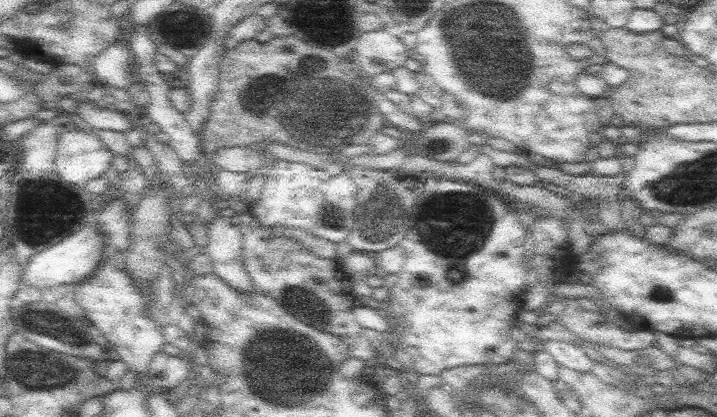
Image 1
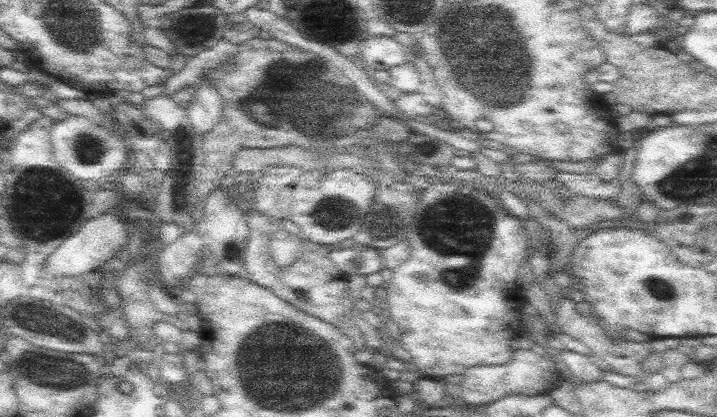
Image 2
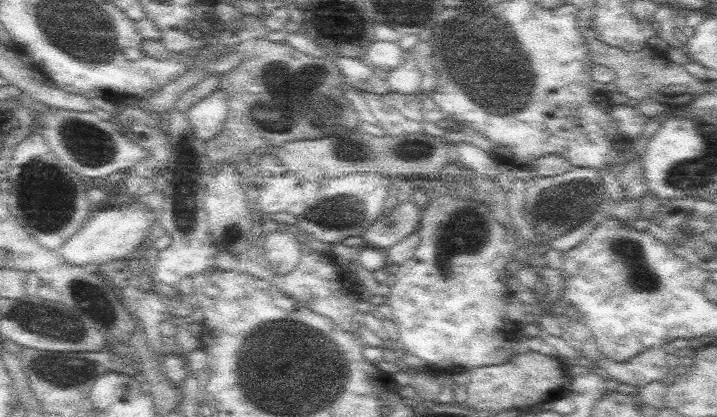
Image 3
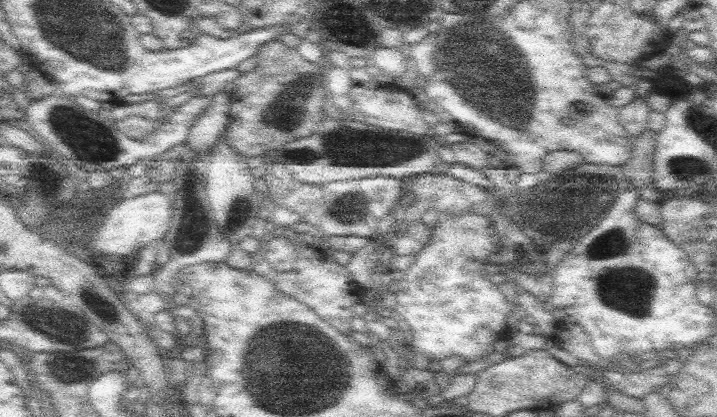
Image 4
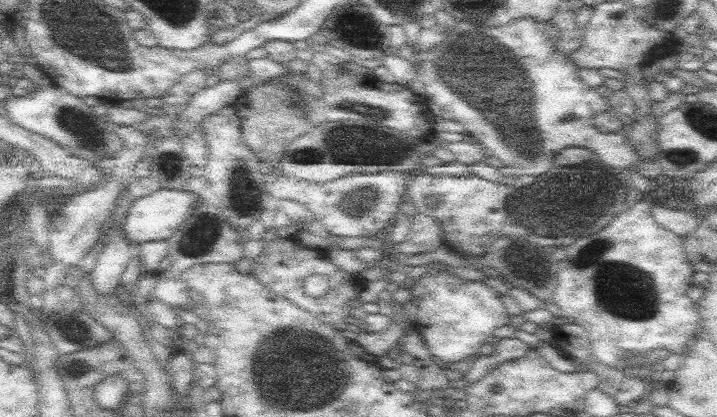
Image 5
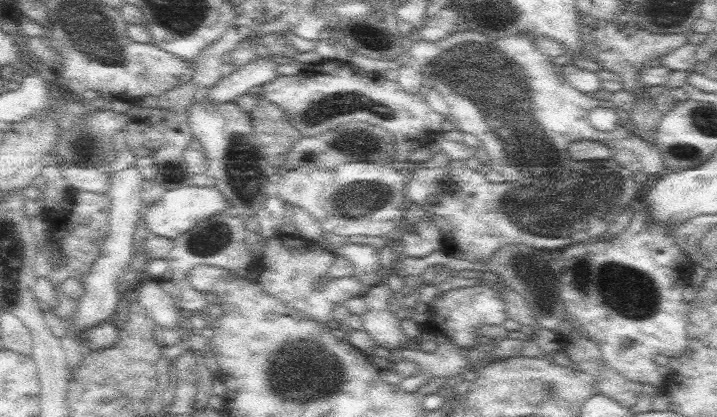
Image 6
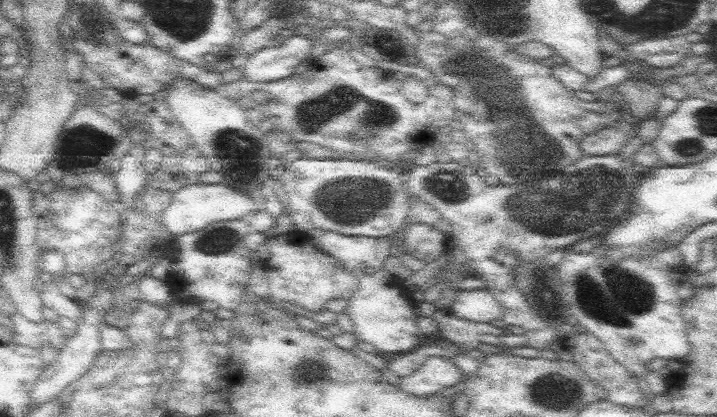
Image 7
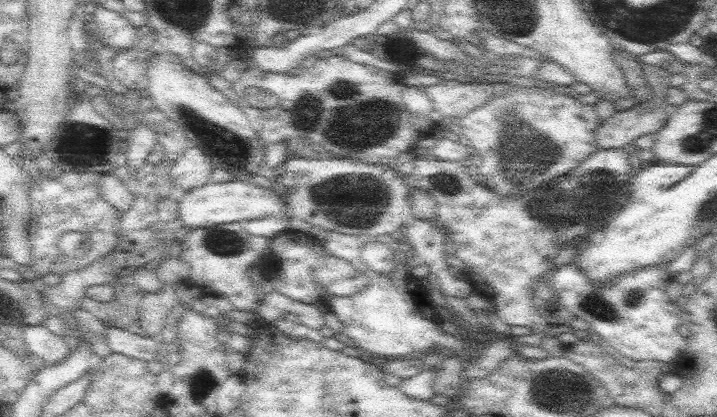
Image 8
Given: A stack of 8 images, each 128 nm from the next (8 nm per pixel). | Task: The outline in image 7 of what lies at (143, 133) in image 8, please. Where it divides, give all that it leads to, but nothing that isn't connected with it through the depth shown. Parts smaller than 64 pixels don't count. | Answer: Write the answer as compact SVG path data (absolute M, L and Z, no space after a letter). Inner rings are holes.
M134 143L130 154L123 156L121 167L116 172L116 184L120 190L120 202L130 208L134 206L134 198L142 192L148 180L145 169L145 154L147 148L142 143Z

